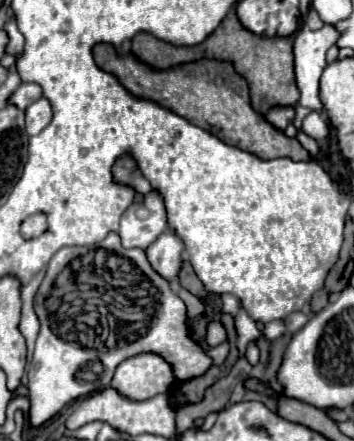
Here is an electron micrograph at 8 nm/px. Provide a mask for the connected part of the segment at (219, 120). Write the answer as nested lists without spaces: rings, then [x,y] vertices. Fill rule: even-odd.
[[[100,43],[94,47],[96,65],[104,71],[118,75],[120,83],[140,99],[152,99],[158,105],[182,115],[190,123],[206,129],[220,141],[240,147],[264,161],[288,157],[296,161],[312,159],[310,153],[298,143],[298,139],[288,139],[280,129],[272,127],[262,115],[258,115],[250,105],[248,83],[244,77],[234,69],[230,61],[216,61],[216,59],[198,59],[192,63],[176,65],[166,71],[156,71],[136,57],[120,57],[116,55],[112,45]]]

